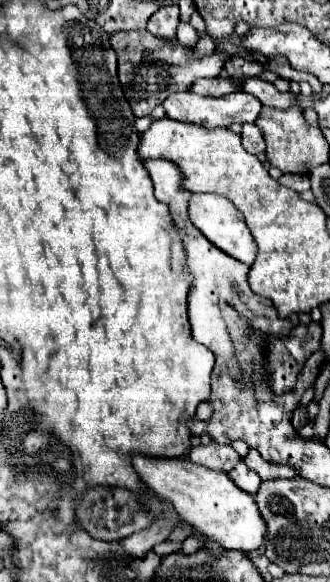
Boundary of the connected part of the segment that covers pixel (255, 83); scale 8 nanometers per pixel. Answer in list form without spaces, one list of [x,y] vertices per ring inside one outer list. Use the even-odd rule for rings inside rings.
[[[247,78],[241,86],[247,94],[253,94],[257,100],[261,100],[261,94],[283,94],[279,92],[271,82],[265,82],[261,78]]]

